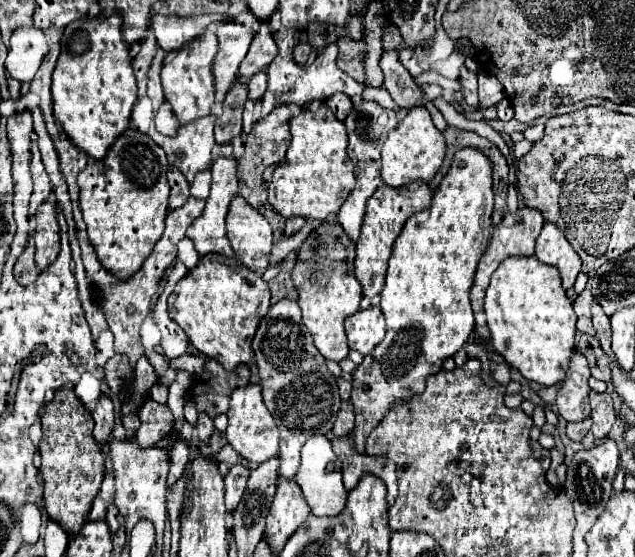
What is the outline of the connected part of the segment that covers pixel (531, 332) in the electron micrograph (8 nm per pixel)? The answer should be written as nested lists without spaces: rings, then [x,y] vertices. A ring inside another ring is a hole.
[[[534,255],[532,257],[508,257],[504,263],[494,271],[490,285],[484,297],[484,313],[488,321],[488,329],[492,333],[492,347],[498,355],[506,359],[506,363],[518,369],[528,381],[536,381],[540,385],[556,385],[566,377],[568,359],[576,349],[576,313],[572,309],[570,299],[562,287],[558,269],[552,265],[540,263]]]

